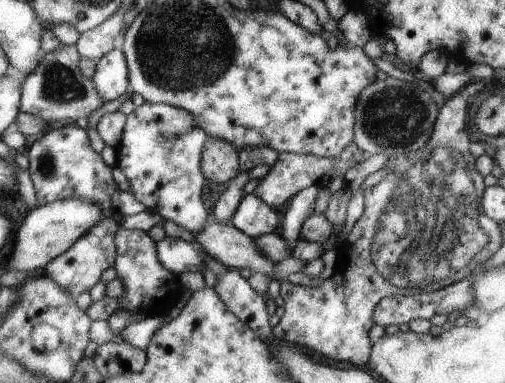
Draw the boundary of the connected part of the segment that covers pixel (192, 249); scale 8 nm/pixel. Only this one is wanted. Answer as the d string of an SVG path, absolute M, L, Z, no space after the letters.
M170 236L155 241L155 252L157 252L159 264L177 276L183 275L183 272L201 273L205 266L205 258L198 248L196 243L185 242L181 238Z

